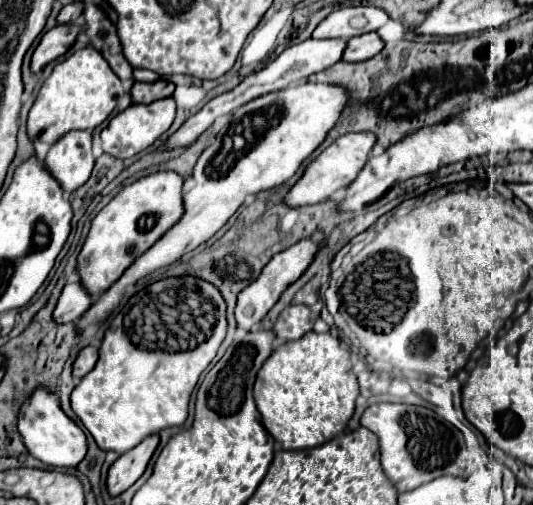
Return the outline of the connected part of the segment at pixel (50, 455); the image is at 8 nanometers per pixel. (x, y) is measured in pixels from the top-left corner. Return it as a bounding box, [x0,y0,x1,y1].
[17,386,87,468]

